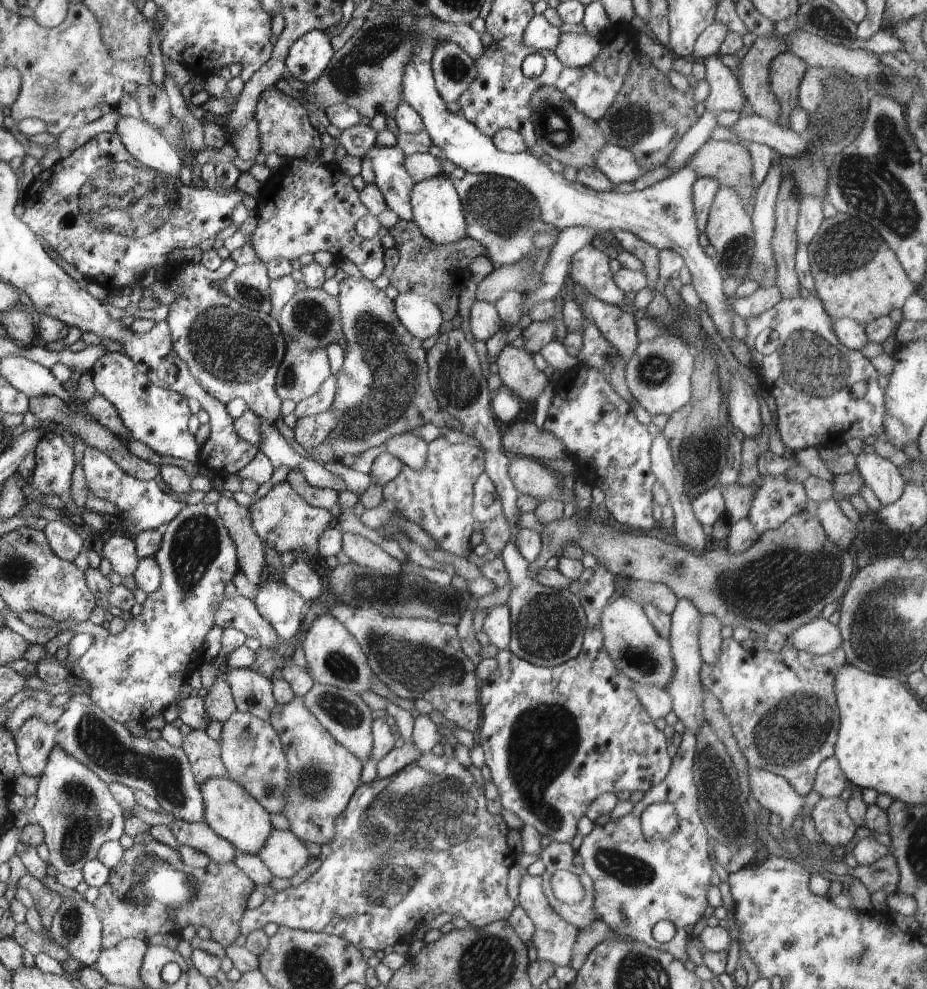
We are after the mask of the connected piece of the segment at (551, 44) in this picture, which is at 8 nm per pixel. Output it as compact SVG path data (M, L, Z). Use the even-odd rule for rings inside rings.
M543 14L535 15L523 34L523 41L536 52L553 52L560 44L561 33L558 27L552 25Z

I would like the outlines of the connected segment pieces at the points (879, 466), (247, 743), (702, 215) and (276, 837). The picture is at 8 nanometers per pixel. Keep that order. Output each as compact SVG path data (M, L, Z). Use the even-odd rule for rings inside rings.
M863 452L856 456L856 466L865 486L874 491L882 507L891 505L903 496L908 482L890 460L876 453Z
M236 710L223 722L219 743L228 778L245 787L269 812L282 813L288 802L285 797L288 763L286 748L271 722Z
M698 177L693 184L693 203L699 228L698 241L704 248L709 245L706 226L710 220L711 206L720 187L719 182L712 177Z
M278 829L273 830L258 855L273 876L290 879L310 860L306 846L292 836L292 831L278 832Z

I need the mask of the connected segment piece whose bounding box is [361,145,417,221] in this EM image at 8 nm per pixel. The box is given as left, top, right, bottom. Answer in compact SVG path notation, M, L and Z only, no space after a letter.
M375 145L361 161L372 164L374 184L382 192L387 208L394 210L400 220L412 221L414 205L411 194L417 182L404 166L407 156L398 147L380 147Z

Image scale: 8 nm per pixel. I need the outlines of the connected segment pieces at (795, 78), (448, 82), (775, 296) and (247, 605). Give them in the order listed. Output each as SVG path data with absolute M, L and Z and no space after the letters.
M790 51L779 54L770 63L771 89L781 106L780 126L790 128L790 112L798 105L799 86L809 68L804 59Z
M442 41L435 46L431 60L435 85L443 101L455 104L478 77L474 59L458 44Z
M775 284L771 287L760 287L747 297L727 296L733 312L739 314L744 320L776 306L782 299L781 290Z
M238 596L222 599L215 609L217 623L223 629L240 629L248 638L256 638L263 649L275 649L279 636L272 625L260 614L253 600Z

